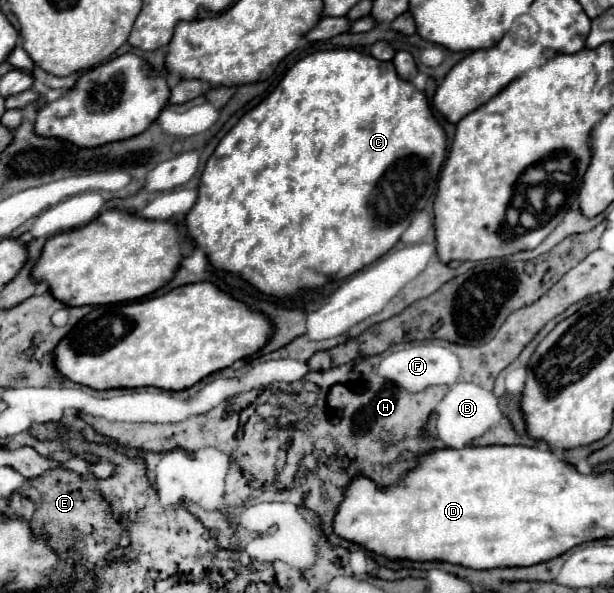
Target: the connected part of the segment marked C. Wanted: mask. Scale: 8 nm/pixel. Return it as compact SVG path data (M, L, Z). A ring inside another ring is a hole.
M356 50L314 52L314 54L308 54L306 58L298 60L298 62L288 70L288 74L280 80L280 84L274 88L274 92L272 92L268 98L264 98L256 108L252 108L248 114L244 114L244 116L240 118L240 122L220 140L218 148L214 150L214 154L210 156L210 160L206 162L206 168L204 168L204 172L202 172L200 186L198 186L198 200L196 200L196 204L192 206L192 210L186 214L186 230L188 230L188 236L190 236L190 240L194 242L194 246L200 248L200 250L208 256L208 262L210 262L214 268L240 276L242 280L246 280L250 286L254 286L254 288L256 288L258 292L262 292L262 294L268 294L268 296L274 296L274 298L280 298L280 300L294 300L294 298L300 296L302 292L316 290L316 288L322 288L322 286L328 284L328 282L348 278L348 276L352 276L354 272L360 272L362 268L374 264L380 256L384 256L384 254L400 240L400 236L404 234L404 230L410 226L412 218L428 204L432 192L436 190L436 180L438 180L438 174L440 174L440 168L442 168L444 158L446 158L446 132L442 130L442 126L440 126L440 124L436 122L436 118L432 116L432 110L430 110L430 106L428 106L428 100L426 100L424 92L418 92L418 90L412 86L412 82L402 80L402 78L396 74L392 62L380 62L380 60L372 58L372 56L360 54L360 52L356 52Z

